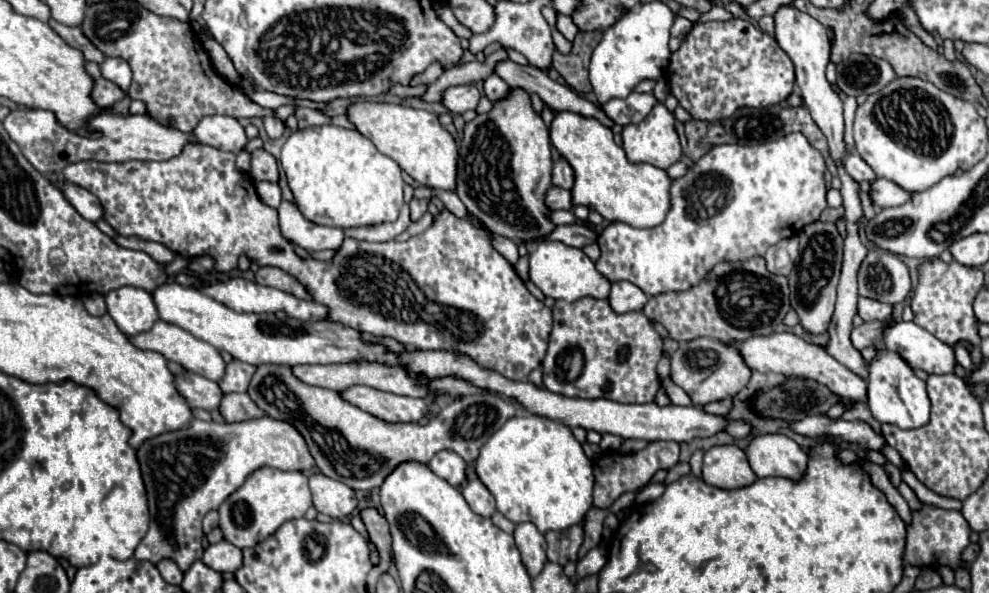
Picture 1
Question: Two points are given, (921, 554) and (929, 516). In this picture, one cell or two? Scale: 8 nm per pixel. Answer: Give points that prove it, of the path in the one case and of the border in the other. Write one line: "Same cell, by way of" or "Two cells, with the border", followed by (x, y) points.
Same cell, by way of (937, 538)

